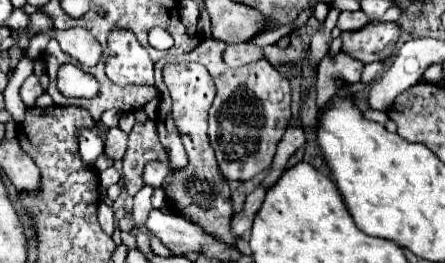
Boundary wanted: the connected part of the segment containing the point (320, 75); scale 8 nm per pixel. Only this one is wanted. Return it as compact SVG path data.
M341 52L337 56L325 56L317 70L317 94L315 104L321 108L327 98L331 98L337 90L337 82L343 84L355 84L359 82L363 64L357 60L351 60L351 56L343 56Z

